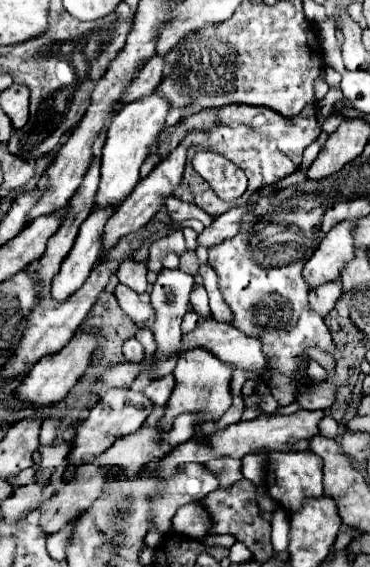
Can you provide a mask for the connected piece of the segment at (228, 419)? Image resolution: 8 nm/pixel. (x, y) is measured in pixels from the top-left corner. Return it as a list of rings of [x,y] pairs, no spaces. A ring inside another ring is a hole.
[[[234,396],[231,407],[217,421],[202,423],[202,433],[214,433],[241,421],[245,405],[241,396]]]

